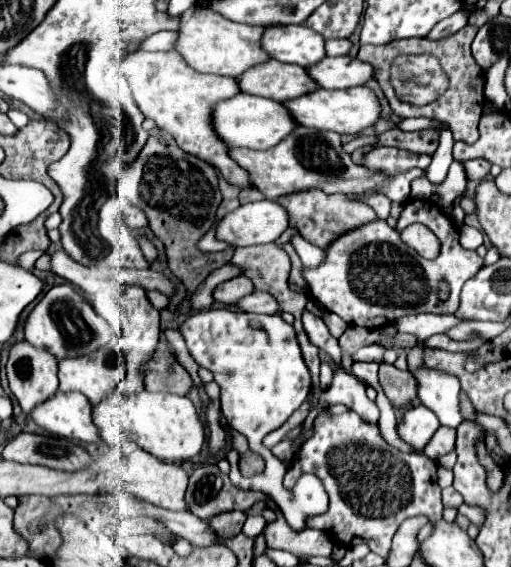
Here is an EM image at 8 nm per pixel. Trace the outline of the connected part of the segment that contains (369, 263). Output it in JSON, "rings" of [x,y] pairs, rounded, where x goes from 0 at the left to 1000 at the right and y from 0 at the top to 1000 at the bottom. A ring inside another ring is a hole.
{"rings":[[[800,351],[789,362],[777,400],[765,404],[742,386],[675,411],[640,439],[640,460],[620,474],[593,474],[593,489],[605,499],[609,524],[632,534],[640,549],[659,552],[683,573],[746,580],[804,552],[890,552],[898,545],[902,503],[941,471],[945,453],[902,436],[898,404],[863,376],[859,362],[836,351]],[[816,390],[836,397],[863,425],[855,457],[824,453],[785,422],[785,407]],[[863,499],[879,506],[875,527],[859,527]]]}

